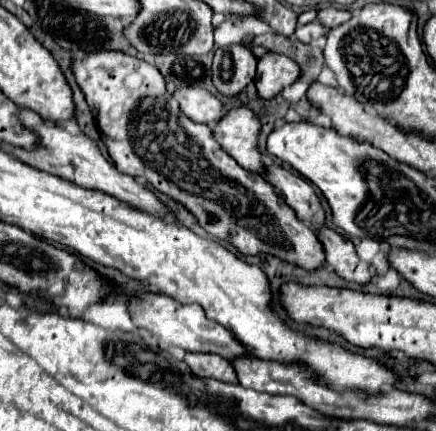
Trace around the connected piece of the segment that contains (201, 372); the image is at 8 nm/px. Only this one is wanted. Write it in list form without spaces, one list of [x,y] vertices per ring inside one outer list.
[[[186,352],[184,362],[190,370],[200,378],[216,378],[222,382],[236,382],[236,372],[232,370],[230,362],[218,354],[208,352]]]

